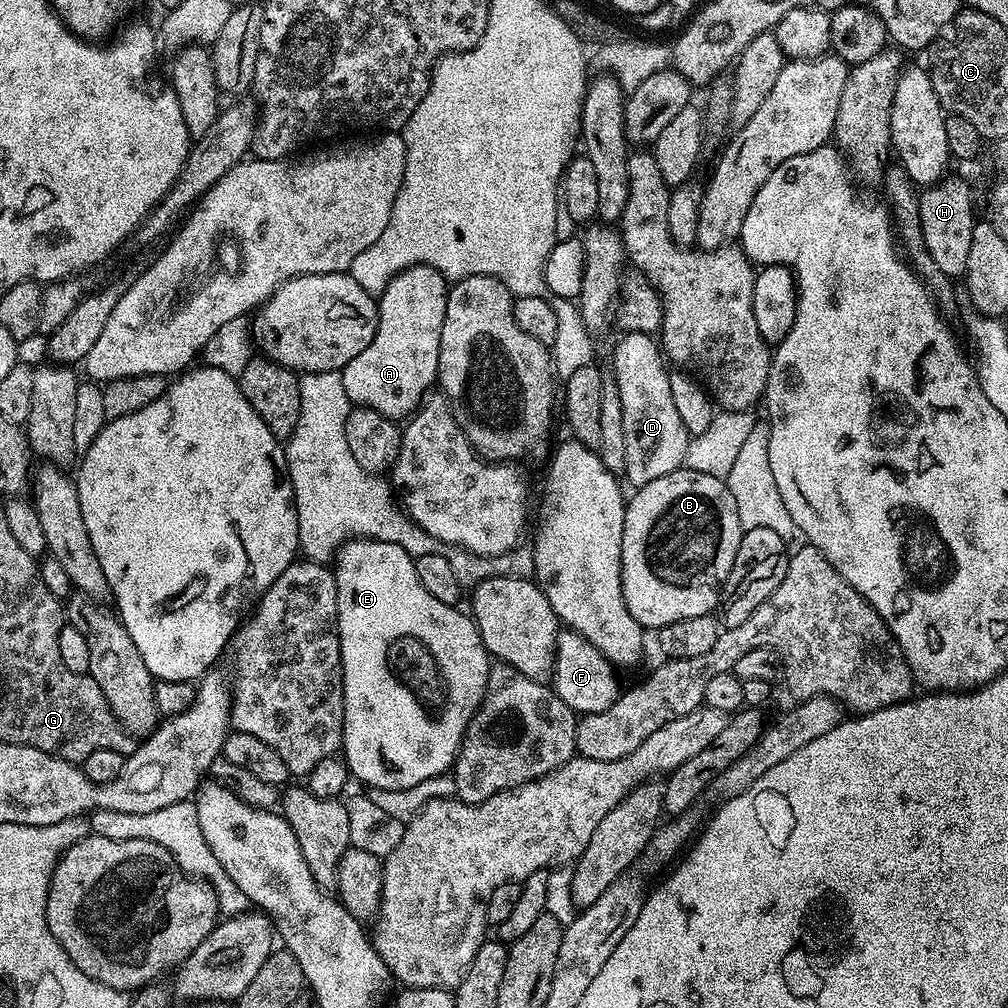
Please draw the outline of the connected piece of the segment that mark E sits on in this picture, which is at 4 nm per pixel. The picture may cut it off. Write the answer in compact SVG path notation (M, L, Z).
M350 539L344 541L340 545L339 552L334 557L334 571L336 574L336 605L338 606L338 630L340 631L340 661L342 662L342 670L344 671L344 738L342 741L342 759L348 765L348 771L353 781L361 780L364 784L369 784L368 788L379 790L381 793L390 791L402 791L408 787L417 786L424 779L434 778L436 775L447 773L452 765L456 763L456 756L460 753L460 747L464 741L464 731L468 729L468 723L474 718L474 714L480 708L482 698L486 694L486 682L488 681L488 669L490 667L490 657L484 644L480 641L480 631L476 629L476 622L472 619L467 611L459 612L459 607L447 604L446 602L438 602L438 598L433 598L426 590L426 586L422 586L422 582L418 582L418 570L416 569L416 561L412 555L406 550L402 550L402 546L391 544L390 542L378 542L377 540Z

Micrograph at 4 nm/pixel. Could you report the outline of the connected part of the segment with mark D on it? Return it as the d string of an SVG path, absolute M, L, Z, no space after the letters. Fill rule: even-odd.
M626 332L619 338L612 352L611 375L618 386L618 398L622 398L622 430L626 430L623 475L632 486L639 486L681 467L690 437L670 394L670 368L661 345L652 336L637 332Z

